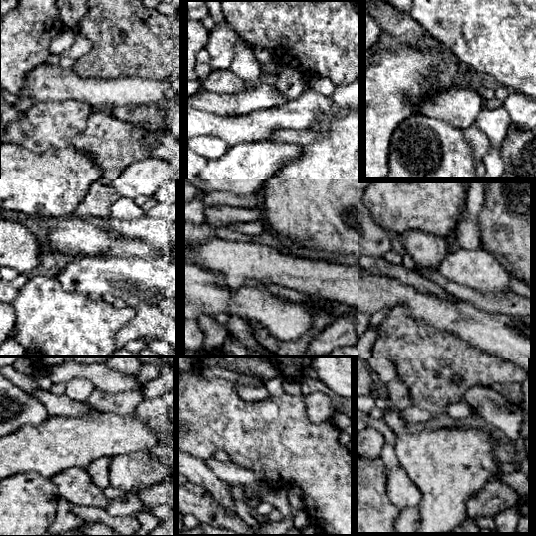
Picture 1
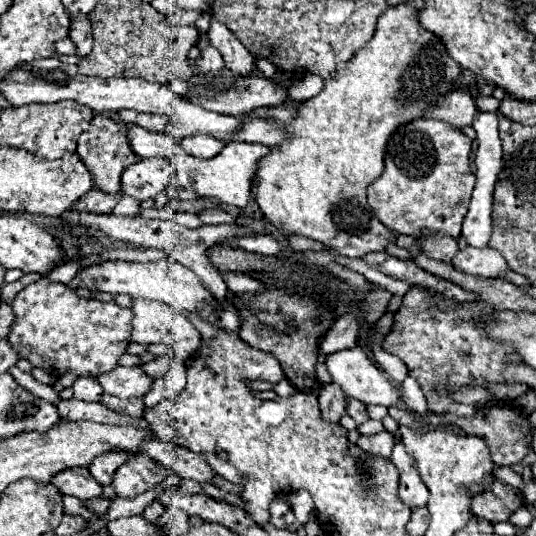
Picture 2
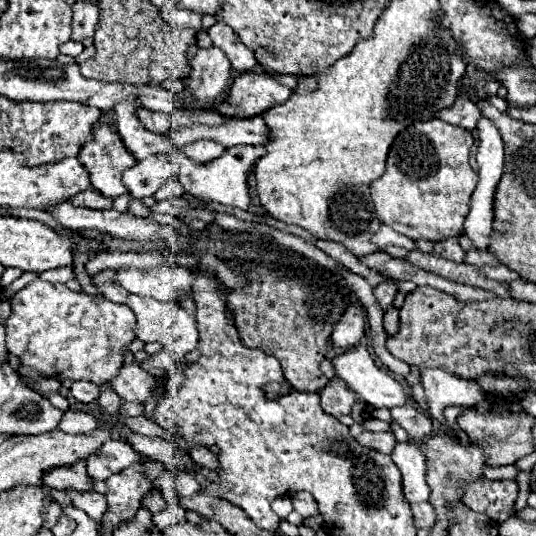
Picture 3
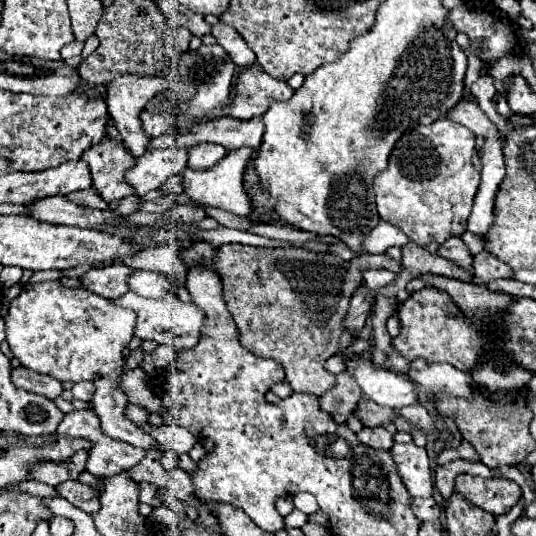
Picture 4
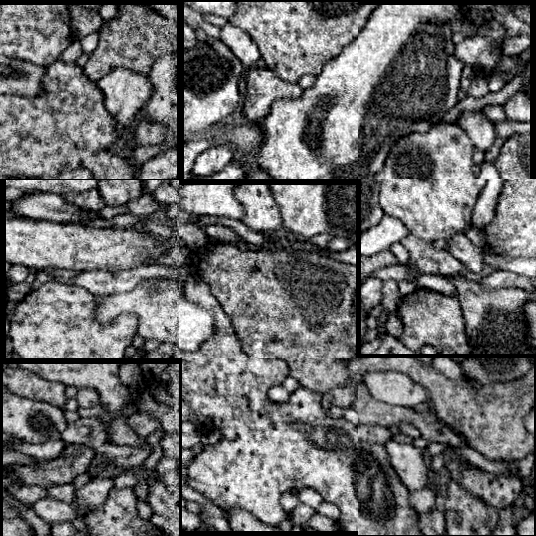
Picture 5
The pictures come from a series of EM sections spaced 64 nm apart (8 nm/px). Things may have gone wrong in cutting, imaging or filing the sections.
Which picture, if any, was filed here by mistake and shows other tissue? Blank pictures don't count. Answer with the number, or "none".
none

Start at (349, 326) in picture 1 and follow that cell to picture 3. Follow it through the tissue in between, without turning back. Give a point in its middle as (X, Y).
(348, 333)

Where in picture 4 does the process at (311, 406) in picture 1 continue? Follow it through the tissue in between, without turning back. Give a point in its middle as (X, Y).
(342, 400)

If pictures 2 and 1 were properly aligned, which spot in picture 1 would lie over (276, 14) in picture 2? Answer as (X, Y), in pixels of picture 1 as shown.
(285, 16)

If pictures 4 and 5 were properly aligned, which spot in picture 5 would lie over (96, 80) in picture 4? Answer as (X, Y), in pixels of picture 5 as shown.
(94, 85)

